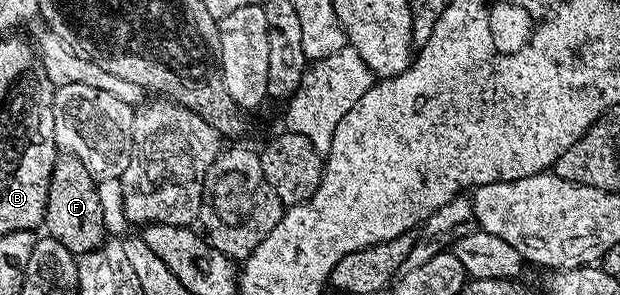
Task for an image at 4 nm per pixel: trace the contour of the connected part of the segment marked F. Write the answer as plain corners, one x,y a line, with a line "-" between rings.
61,153
51,171
51,187
47,195
47,207
43,229
48,236
55,238
67,251
75,255
90,253
105,244
105,205
101,202
97,178
75,159
75,155

